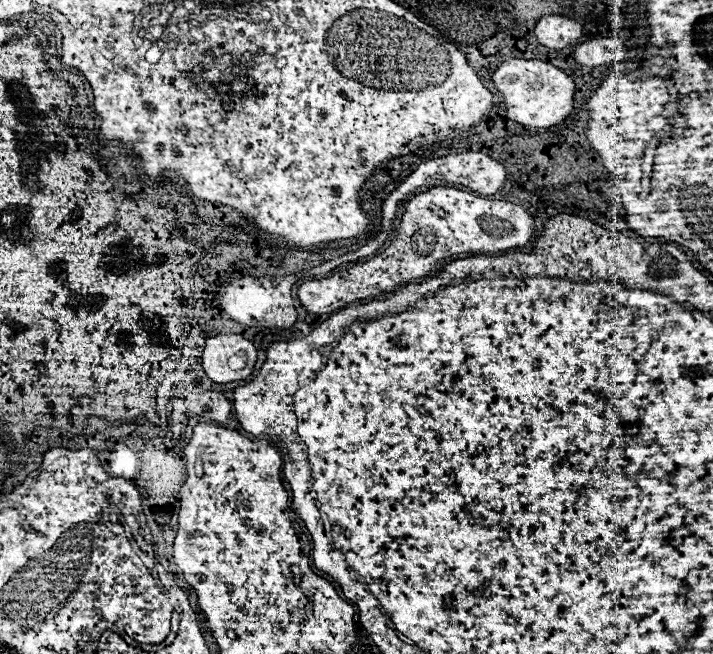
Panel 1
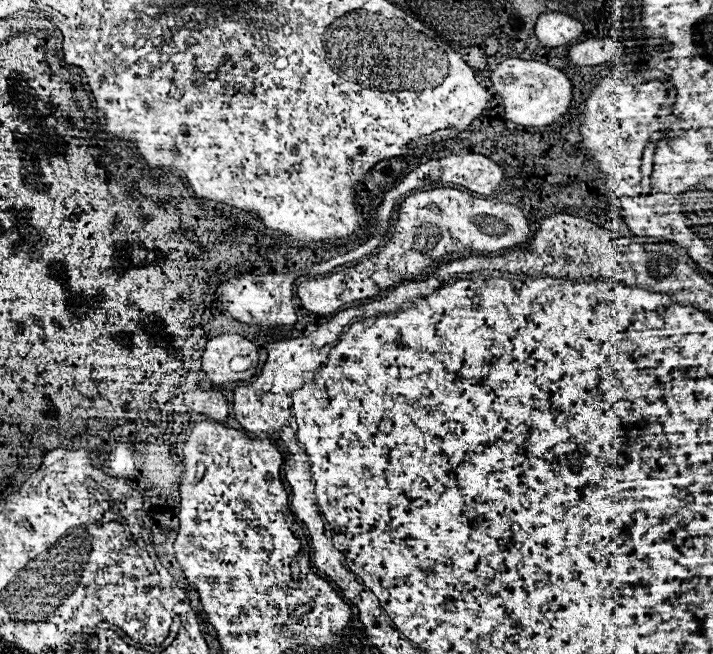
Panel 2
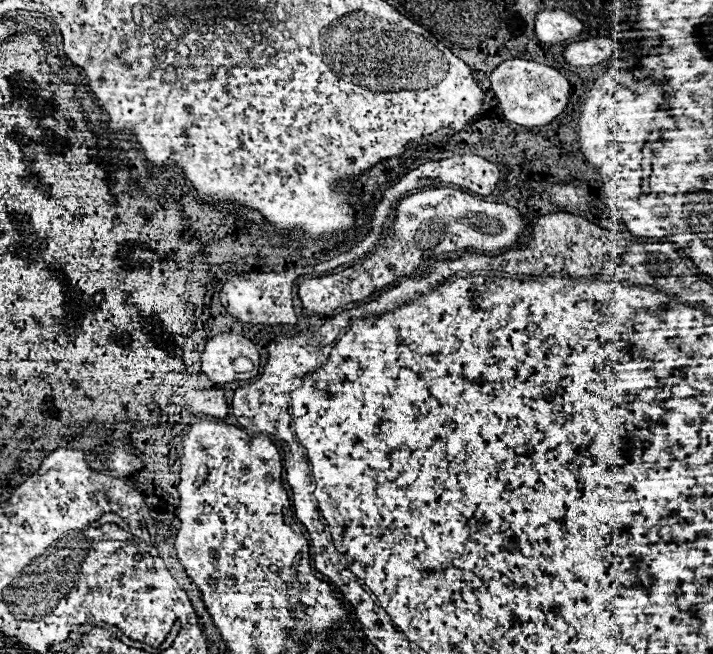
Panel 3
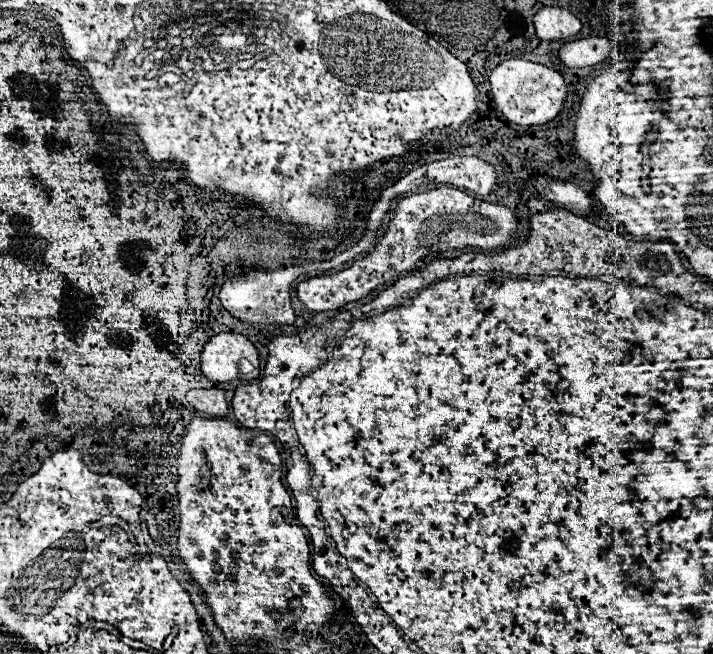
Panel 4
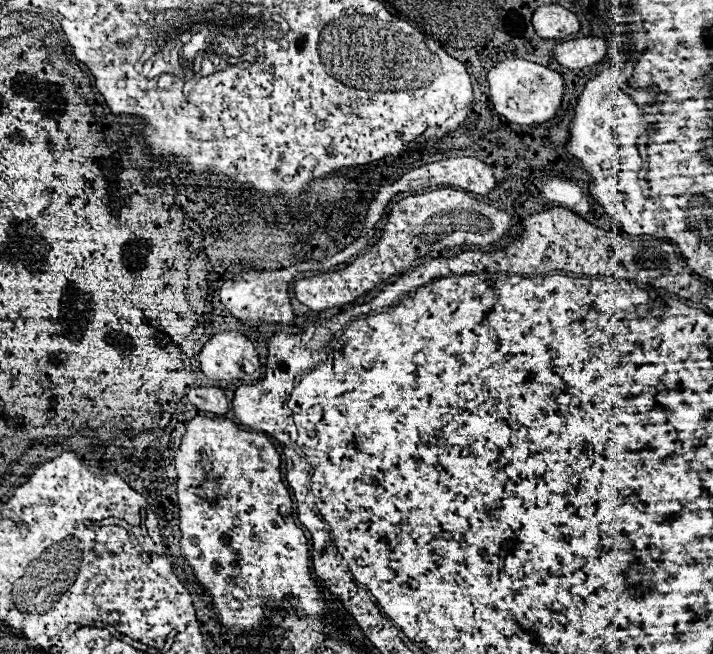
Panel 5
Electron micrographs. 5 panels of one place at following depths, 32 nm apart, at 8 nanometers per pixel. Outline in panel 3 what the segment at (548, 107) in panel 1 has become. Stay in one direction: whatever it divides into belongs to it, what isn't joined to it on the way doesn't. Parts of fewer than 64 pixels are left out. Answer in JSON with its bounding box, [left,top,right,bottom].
[490,58,570,126]

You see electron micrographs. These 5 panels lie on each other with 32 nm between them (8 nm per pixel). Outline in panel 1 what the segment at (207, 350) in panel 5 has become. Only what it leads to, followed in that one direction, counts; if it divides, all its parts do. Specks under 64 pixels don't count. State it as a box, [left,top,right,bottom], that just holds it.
[202,334,256,384]

